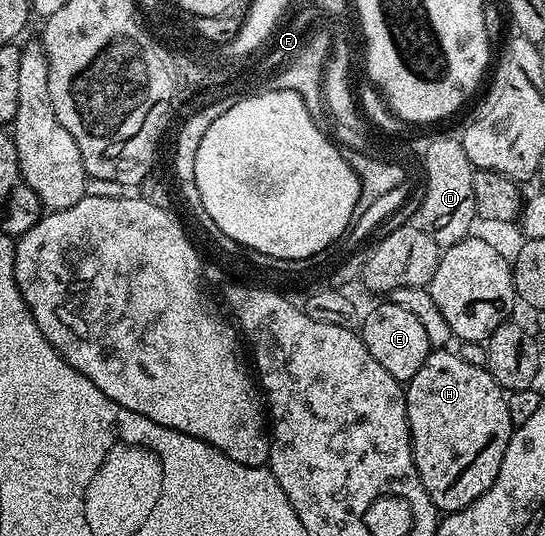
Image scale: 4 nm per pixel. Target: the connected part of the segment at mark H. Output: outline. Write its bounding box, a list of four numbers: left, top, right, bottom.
[405,349,515,512]

